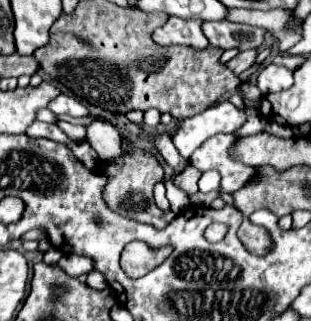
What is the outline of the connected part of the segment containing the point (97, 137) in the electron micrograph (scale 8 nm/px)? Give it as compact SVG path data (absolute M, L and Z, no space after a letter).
M99 121L91 123L87 127L87 143L93 149L97 149L101 161L117 157L121 153L121 135L109 123L99 123Z

